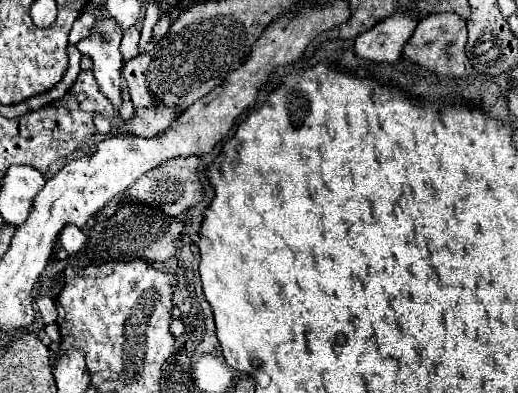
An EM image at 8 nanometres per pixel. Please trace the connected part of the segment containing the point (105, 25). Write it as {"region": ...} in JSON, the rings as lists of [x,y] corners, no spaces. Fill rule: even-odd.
{"region":[[[99,17],[93,25],[93,33],[77,43],[77,49],[91,57],[93,75],[107,95],[107,99],[119,107],[121,105],[121,67],[123,55],[119,51],[119,43],[123,37],[123,29],[113,21],[113,17]]]}

